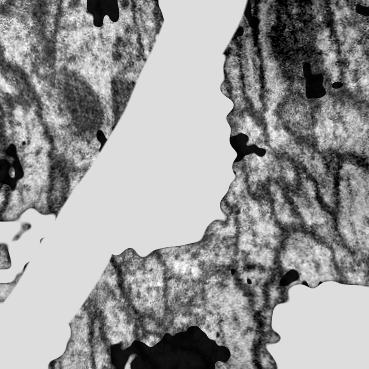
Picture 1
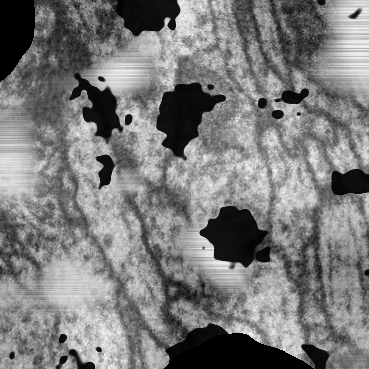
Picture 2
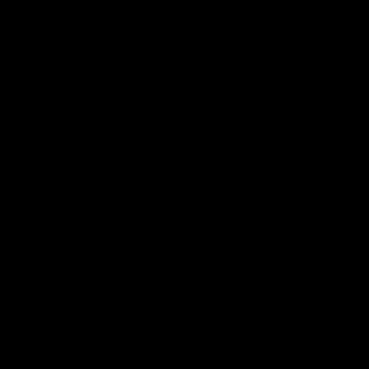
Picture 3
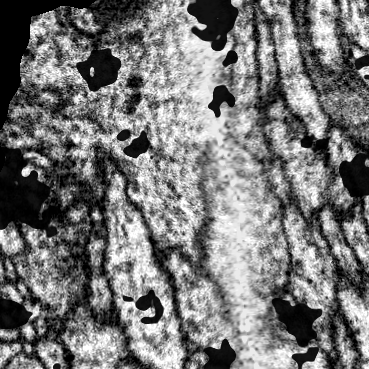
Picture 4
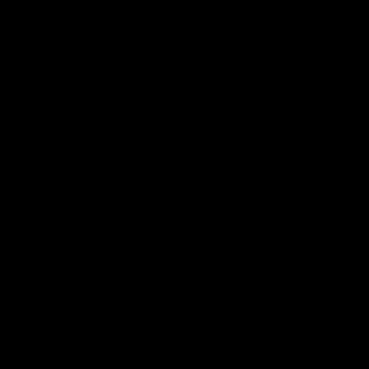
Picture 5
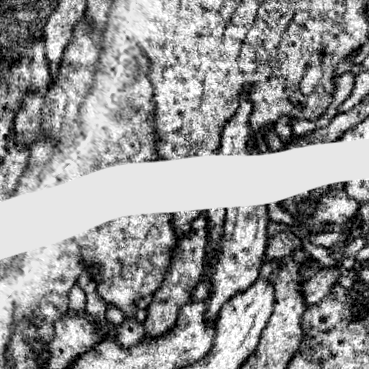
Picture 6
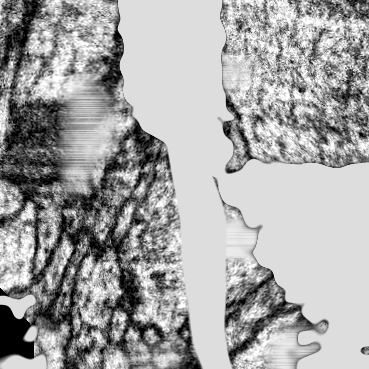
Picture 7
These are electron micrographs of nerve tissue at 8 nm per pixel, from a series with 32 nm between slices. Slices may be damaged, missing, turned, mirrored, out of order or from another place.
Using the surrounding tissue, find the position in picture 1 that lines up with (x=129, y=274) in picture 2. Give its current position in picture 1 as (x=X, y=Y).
(x=103, y=316)

